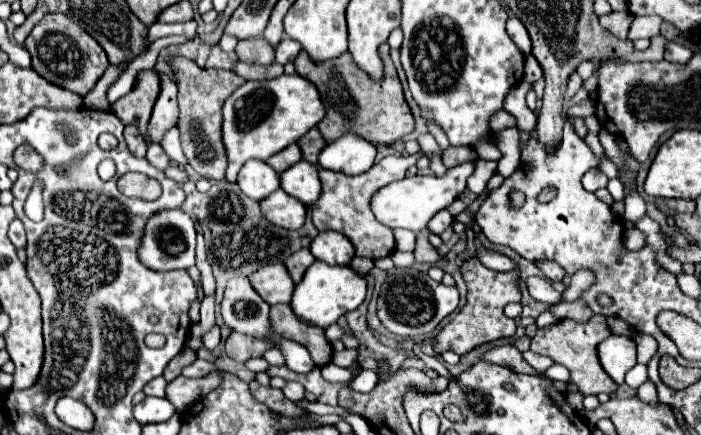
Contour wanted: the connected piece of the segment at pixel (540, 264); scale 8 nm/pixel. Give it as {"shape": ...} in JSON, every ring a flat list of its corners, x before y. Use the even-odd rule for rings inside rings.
{"shape":[[537,260,535,266,549,278,549,280,561,280,563,278,563,268,553,262,553,260]]}

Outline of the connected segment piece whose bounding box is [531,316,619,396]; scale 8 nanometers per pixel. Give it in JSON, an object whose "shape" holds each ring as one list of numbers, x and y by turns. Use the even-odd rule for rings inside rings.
{"shape":[[593,316,587,322,575,322,567,318,567,320,559,320,549,328,539,328,535,338,531,340,531,350,535,354,549,356,557,364,563,364,571,374,571,382,577,386,577,390,583,396,601,394,601,392,613,394,619,386,603,372,599,358,595,356,595,344,599,344,599,340,605,340,607,336,611,336,611,330,607,326,605,316]]}

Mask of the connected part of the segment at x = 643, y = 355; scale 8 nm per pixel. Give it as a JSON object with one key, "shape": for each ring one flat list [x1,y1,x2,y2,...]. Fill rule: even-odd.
{"shape":[[633,334,633,340,637,344,637,362,647,364,651,356,657,352,657,340,651,334]]}

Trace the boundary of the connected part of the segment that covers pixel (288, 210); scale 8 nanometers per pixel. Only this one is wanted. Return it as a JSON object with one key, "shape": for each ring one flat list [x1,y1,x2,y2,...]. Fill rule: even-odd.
{"shape":[[281,188,261,200,261,212,271,224,285,230,299,230,305,222,305,206,299,200,287,196]]}

